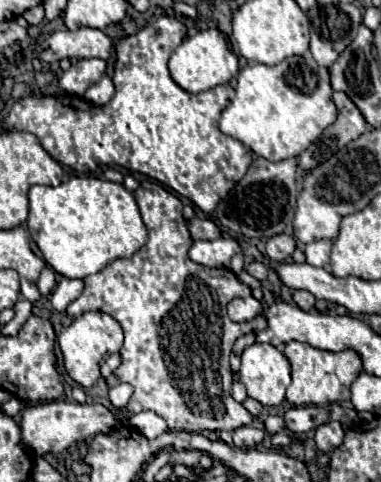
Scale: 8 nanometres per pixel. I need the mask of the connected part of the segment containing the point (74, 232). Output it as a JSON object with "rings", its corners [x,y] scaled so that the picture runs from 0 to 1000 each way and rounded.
{"rings":[[[192,363],[168,373],[152,388],[89,384],[73,400],[79,409],[79,454],[73,479],[110,521],[115,541],[168,575],[220,579],[231,571],[257,566],[283,546],[315,533],[346,533],[383,504],[383,467],[373,463],[362,421],[352,405],[315,380],[268,376],[247,363]]]}

